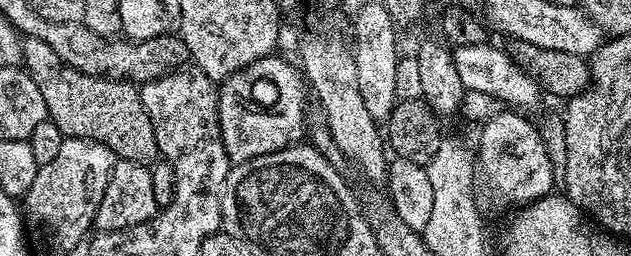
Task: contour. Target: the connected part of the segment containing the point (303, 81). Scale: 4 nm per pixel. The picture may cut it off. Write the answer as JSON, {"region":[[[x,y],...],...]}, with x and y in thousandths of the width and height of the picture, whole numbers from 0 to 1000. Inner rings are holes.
{"region":[[[439,223],[412,227],[409,242],[398,250],[390,273],[380,273],[377,289],[368,289],[365,305],[358,305],[355,320],[349,324],[350,527],[353,531],[353,578],[360,578],[360,609],[363,613],[365,637],[374,641],[390,633],[391,625],[404,625],[410,609],[423,609],[429,594],[442,594],[456,570],[472,566],[485,535],[483,352],[487,367],[487,309],[469,254],[464,262],[455,230]],[[418,305],[452,305],[452,324],[439,352],[439,387],[426,418],[412,414],[401,387],[401,348]]]}

